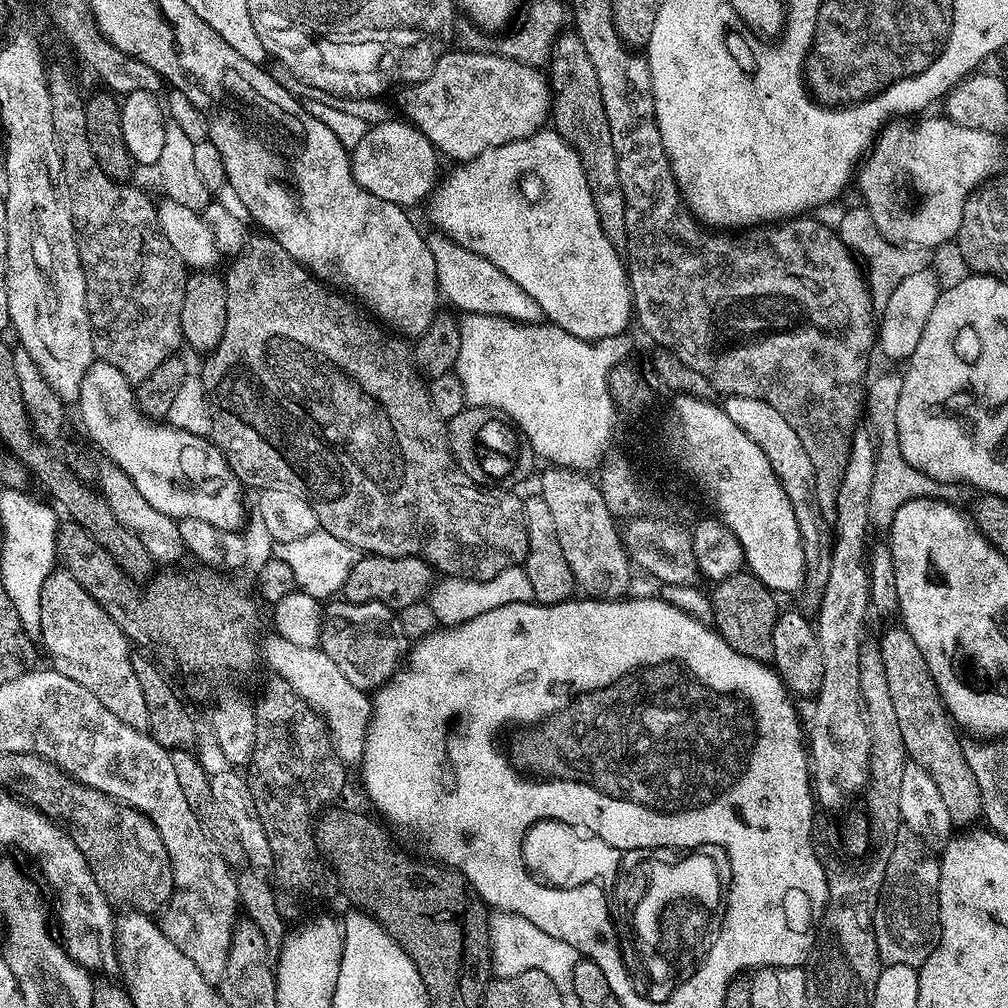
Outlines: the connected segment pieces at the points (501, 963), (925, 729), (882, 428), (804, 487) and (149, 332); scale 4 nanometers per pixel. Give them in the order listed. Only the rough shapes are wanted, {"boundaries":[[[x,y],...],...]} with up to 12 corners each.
{"boundaries":[[[513,912],[488,917],[497,977],[542,970],[571,989],[582,957]],[[902,626],[878,655],[907,759],[953,823],[981,815],[961,739],[918,642]],[[903,375],[866,392],[878,437],[868,518],[891,528],[898,506],[918,498],[967,509],[978,493],[914,470],[898,446]],[[724,396],[726,418],[762,446],[794,518],[809,577],[830,574],[833,529],[814,465],[770,402]],[[47,69],[96,360],[138,386],[177,355],[189,273],[154,200],[86,142]]]}

